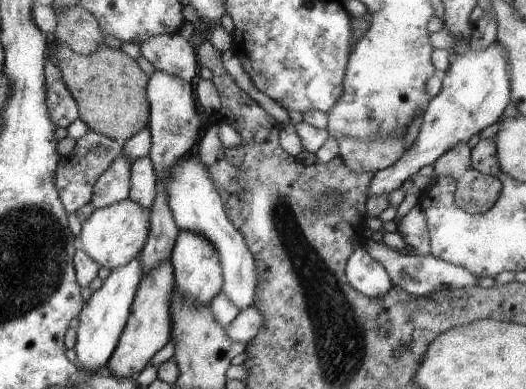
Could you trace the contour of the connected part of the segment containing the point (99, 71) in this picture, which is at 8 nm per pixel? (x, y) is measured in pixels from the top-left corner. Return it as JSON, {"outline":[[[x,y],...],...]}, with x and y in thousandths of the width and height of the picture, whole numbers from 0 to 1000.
{"outline":[[[108,108],[105,131],[101,157],[144,260],[150,306],[165,319],[171,337],[207,357],[240,362],[279,324],[283,267],[276,231],[283,198],[259,167],[257,154],[228,126],[217,129],[196,113],[186,116],[175,139],[154,141],[129,116]]]}

